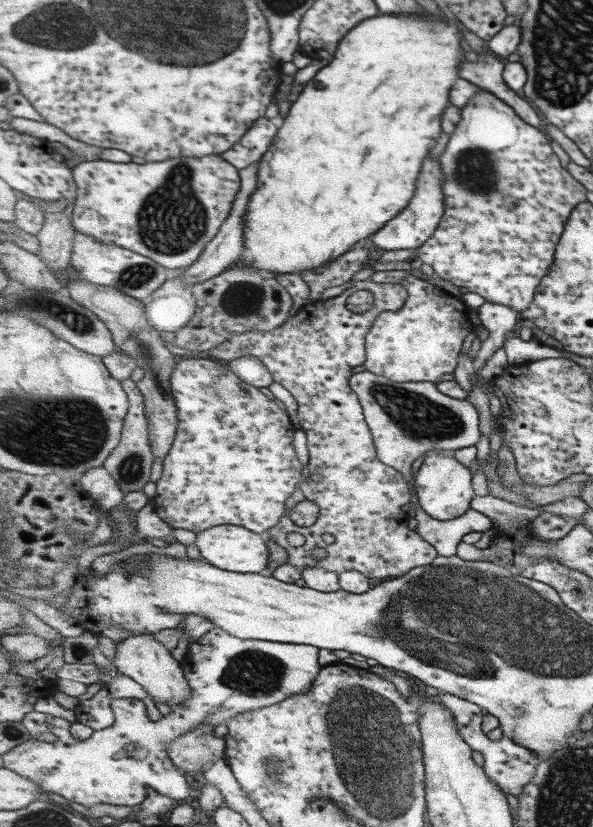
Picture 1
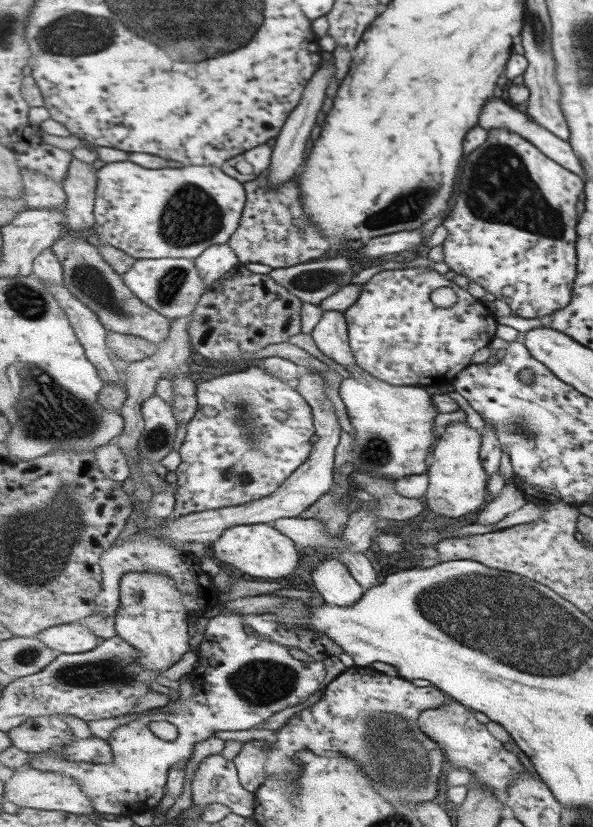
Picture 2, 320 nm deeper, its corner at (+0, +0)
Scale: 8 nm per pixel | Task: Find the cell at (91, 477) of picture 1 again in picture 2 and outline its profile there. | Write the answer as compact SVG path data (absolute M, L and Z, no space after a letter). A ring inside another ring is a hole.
M116 441L104 444L95 450L98 454L98 463L107 478L122 484L132 476L127 455Z

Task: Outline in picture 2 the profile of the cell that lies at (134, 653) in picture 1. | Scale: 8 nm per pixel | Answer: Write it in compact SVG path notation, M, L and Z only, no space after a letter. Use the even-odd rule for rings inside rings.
M130 572L123 576L120 589L121 604L115 616L115 632L140 652L138 661L146 669L162 672L179 662L183 654L191 651L187 608L183 604L183 594L177 588L174 578L160 572Z

